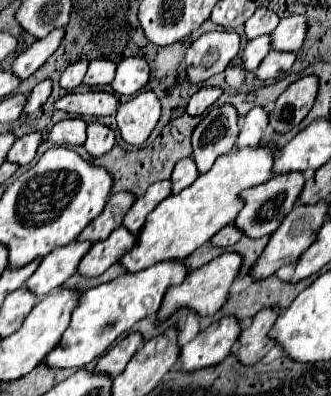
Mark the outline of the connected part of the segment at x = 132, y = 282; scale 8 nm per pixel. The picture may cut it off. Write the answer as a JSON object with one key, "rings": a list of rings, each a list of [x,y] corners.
{"rings":[[[165,260],[135,274],[121,274],[107,284],[85,290],[79,306],[73,310],[69,328],[55,350],[47,354],[45,362],[57,368],[83,368],[93,358],[99,358],[123,332],[131,330],[137,320],[155,314],[161,308],[165,292],[183,282],[187,274],[189,268],[183,264],[183,260]]]}

